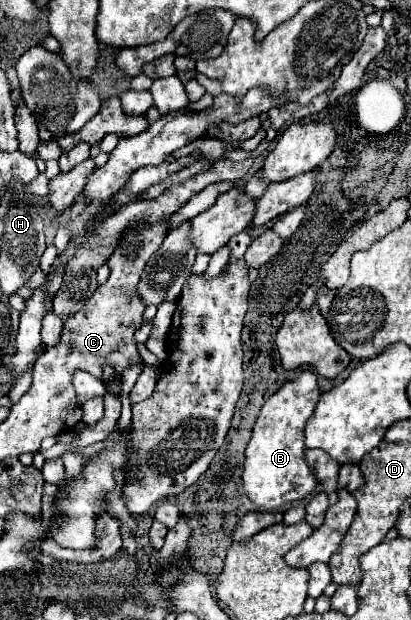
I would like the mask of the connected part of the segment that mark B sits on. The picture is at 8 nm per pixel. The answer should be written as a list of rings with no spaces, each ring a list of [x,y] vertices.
[[[304,370],[294,382],[286,382],[262,406],[246,448],[242,472],[244,490],[260,510],[276,510],[280,504],[298,502],[314,492],[318,482],[304,460],[304,424],[312,416],[318,398],[320,390],[316,374]]]

